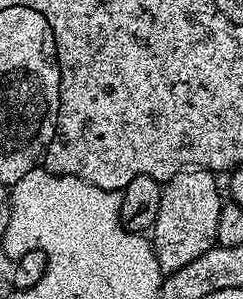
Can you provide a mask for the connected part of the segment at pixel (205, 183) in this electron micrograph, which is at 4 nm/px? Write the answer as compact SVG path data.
M188 168L163 184L161 210L157 210L149 239L164 274L189 266L193 258L201 258L201 254L216 247L217 214L221 214L224 201L219 197L219 184L215 180L218 180L216 173L206 168Z

